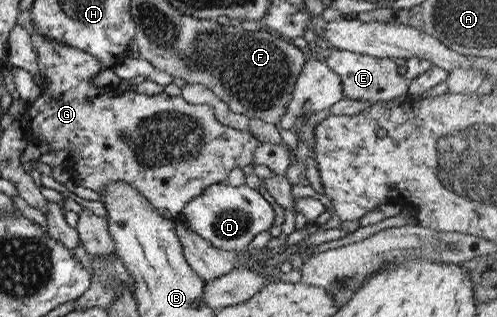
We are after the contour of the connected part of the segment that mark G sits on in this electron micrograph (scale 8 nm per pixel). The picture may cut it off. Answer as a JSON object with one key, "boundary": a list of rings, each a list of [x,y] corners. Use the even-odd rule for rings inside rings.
{"boundary":[[[32,29],[29,34],[44,80],[40,83],[40,95],[29,103],[25,112],[25,130],[34,143],[51,144],[51,152],[68,150],[70,155],[62,170],[68,170],[76,185],[100,195],[110,184],[123,183],[133,187],[154,210],[158,210],[157,214],[173,220],[180,217],[186,204],[200,196],[206,188],[226,181],[232,169],[250,164],[256,166],[251,161],[260,141],[249,130],[236,130],[218,122],[210,104],[190,104],[181,94],[170,96],[160,92],[150,96],[100,87],[94,80],[102,70],[106,70],[106,65],[98,59],[62,41],[48,39]]]}

